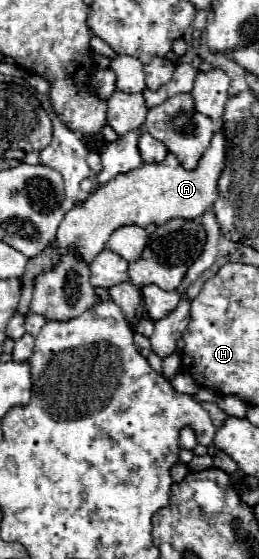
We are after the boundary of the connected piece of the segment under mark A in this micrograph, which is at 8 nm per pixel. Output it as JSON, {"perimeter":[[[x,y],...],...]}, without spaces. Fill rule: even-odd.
{"perimeter":[[[222,127],[220,131],[214,133],[212,143],[206,149],[206,153],[200,157],[196,169],[184,169],[178,157],[174,153],[168,153],[164,161],[144,163],[138,169],[122,177],[116,177],[114,181],[110,181],[110,185],[94,191],[88,201],[74,205],[66,213],[64,221],[58,227],[56,239],[50,243],[48,249],[44,249],[42,257],[34,257],[34,261],[28,261],[22,279],[26,277],[36,279],[42,271],[50,269],[58,261],[58,253],[66,251],[66,247],[72,243],[76,243],[78,253],[90,263],[106,247],[106,241],[112,235],[112,231],[122,225],[146,227],[150,223],[164,225],[174,217],[182,217],[182,219],[202,217],[206,211],[212,209],[214,201],[220,197],[218,179],[226,165],[226,149],[228,149],[228,141]]]}

